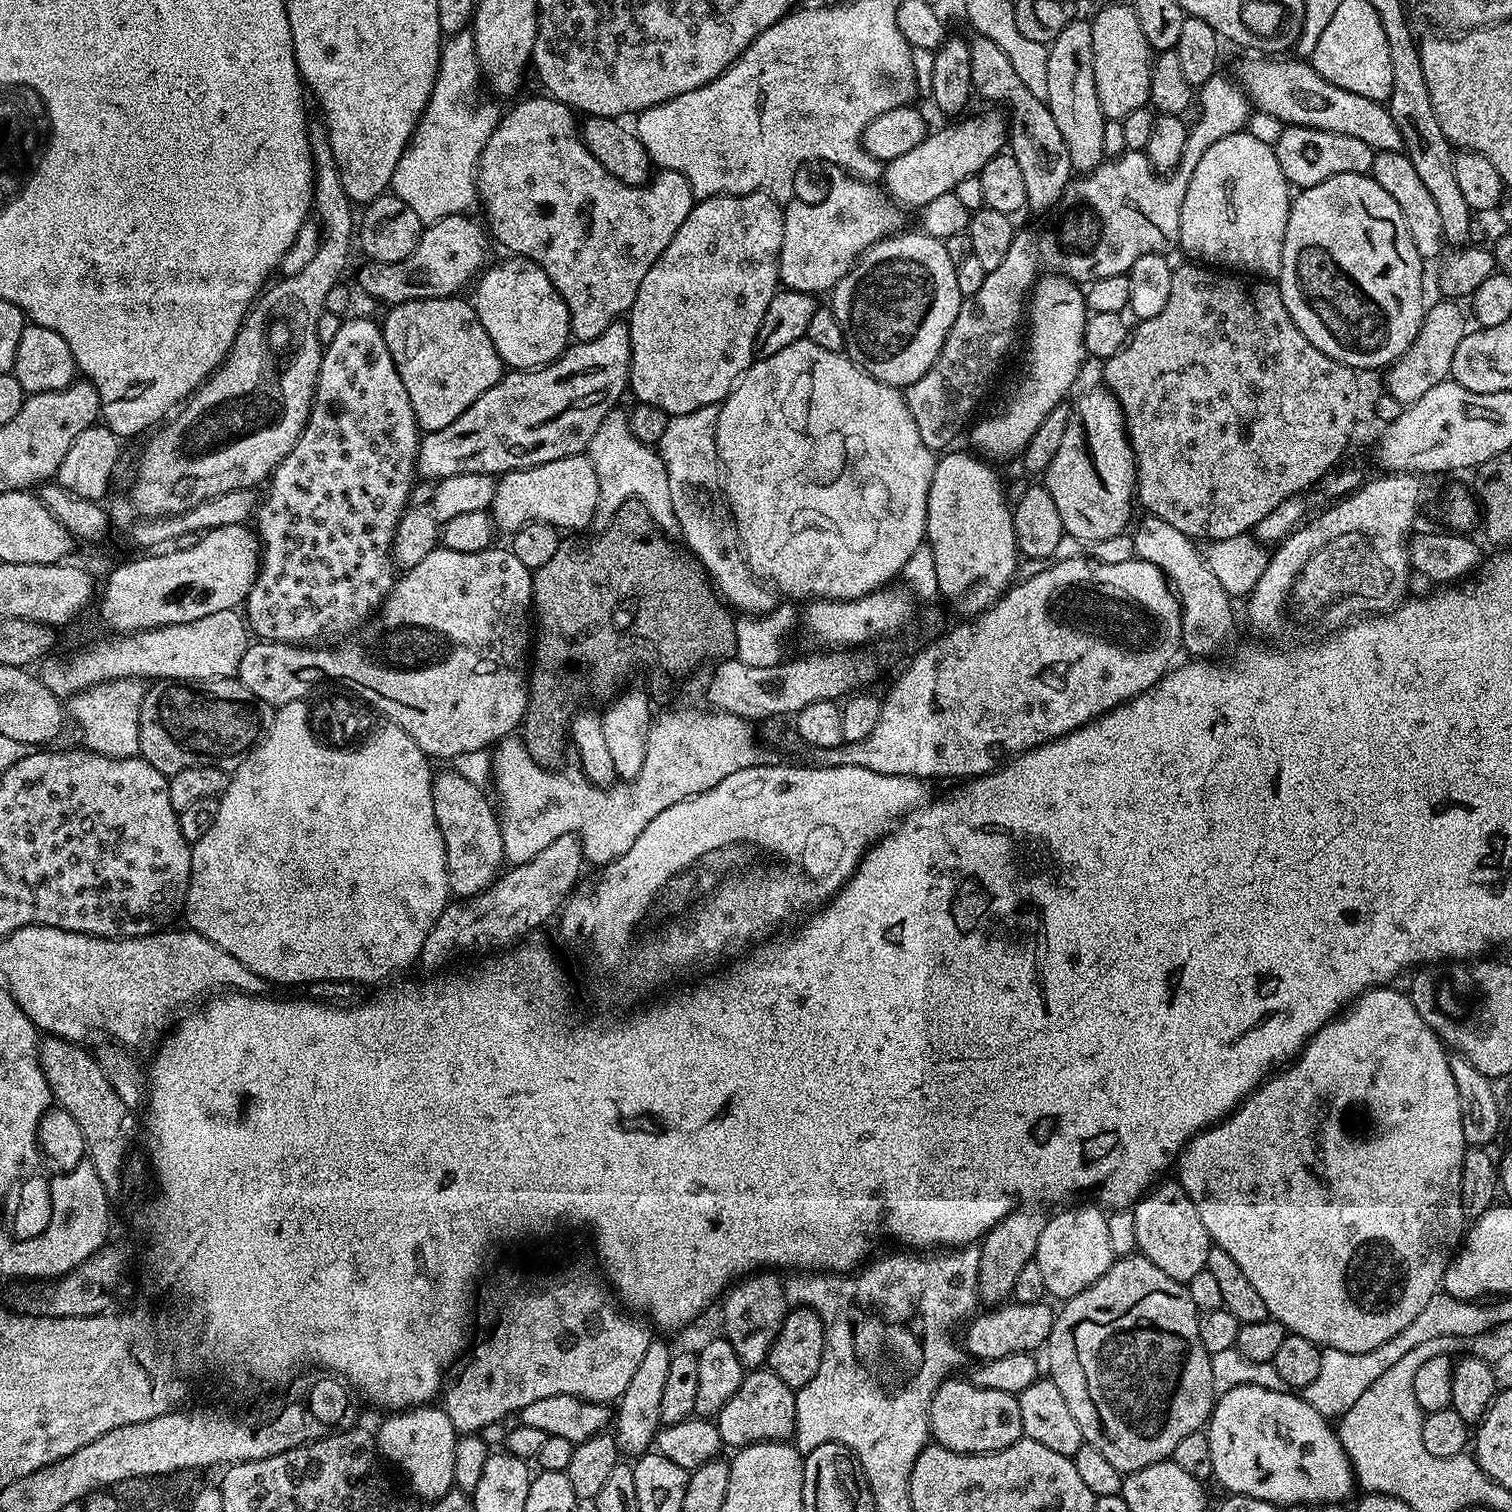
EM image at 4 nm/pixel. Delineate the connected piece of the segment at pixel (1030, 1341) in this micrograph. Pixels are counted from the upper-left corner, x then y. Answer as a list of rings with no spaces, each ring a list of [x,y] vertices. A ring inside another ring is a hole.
[[[1005,1302],[991,1310],[984,1310],[988,1312],[981,1311],[973,1315],[967,1321],[968,1329],[964,1332],[964,1340],[962,1339],[963,1351],[969,1357],[977,1356],[975,1358],[977,1361],[987,1362],[994,1358],[1006,1358],[1006,1354],[1035,1353],[1036,1348],[1043,1349],[1047,1345],[1054,1319],[1053,1309],[1048,1309],[1046,1305],[1044,1302],[1039,1304]]]

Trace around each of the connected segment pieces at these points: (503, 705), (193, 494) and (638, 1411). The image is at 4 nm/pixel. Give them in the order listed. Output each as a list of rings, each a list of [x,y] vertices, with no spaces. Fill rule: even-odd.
[[[438,546],[430,554],[426,554],[426,558],[422,558],[422,562],[418,562],[418,566],[407,569],[397,579],[396,583],[392,586],[392,592],[384,599],[384,603],[380,605],[379,612],[355,633],[351,638],[341,639],[339,642],[333,643],[331,646],[301,646],[299,644],[274,644],[271,642],[252,642],[249,643],[246,654],[242,654],[242,662],[240,663],[240,671],[238,673],[238,679],[240,683],[246,686],[246,690],[250,690],[250,694],[258,694],[258,698],[262,698],[262,702],[271,704],[273,706],[279,706],[286,702],[294,702],[300,700],[303,696],[309,695],[317,686],[324,686],[327,680],[336,680],[335,687],[340,690],[347,690],[349,693],[355,694],[360,697],[361,700],[365,700],[373,708],[377,708],[383,716],[387,716],[388,719],[395,722],[395,724],[402,730],[406,730],[406,734],[410,734],[410,738],[414,738],[414,742],[420,749],[423,750],[424,755],[429,758],[435,758],[435,756],[441,756],[446,762],[451,761],[453,757],[460,754],[465,754],[466,751],[482,751],[484,749],[491,749],[500,743],[501,740],[507,740],[513,735],[512,732],[521,727],[524,723],[524,715],[528,709],[528,678],[530,675],[530,617],[533,615],[534,609],[532,606],[532,573],[533,569],[522,566],[522,562],[518,562],[518,558],[514,558],[514,554],[507,547],[497,548],[497,546],[491,546],[486,549],[482,549],[476,553],[460,553],[458,550],[448,549],[443,546]]]
[[[309,123],[308,145],[312,151],[314,169],[312,203],[321,234],[318,252],[298,274],[280,278],[276,285],[273,283],[259,297],[258,303],[245,316],[236,341],[228,351],[228,359],[192,393],[187,403],[145,446],[144,453],[140,456],[140,465],[136,468],[136,481],[132,484],[132,504],[136,507],[137,517],[182,514],[211,496],[263,485],[280,465],[282,458],[290,454],[294,442],[298,442],[306,426],[312,409],[312,399],[316,393],[322,355],[322,345],[318,342],[316,333],[318,318],[324,311],[326,294],[348,268],[348,255],[351,254],[352,248],[354,252],[354,204],[342,186],[340,171],[330,150],[328,130],[323,123]]]
[[[660,1338],[653,1339],[652,1345],[646,1350],[637,1373],[630,1380],[630,1386],[620,1396],[618,1407],[614,1412],[614,1435],[616,1445],[620,1447],[621,1453],[628,1458],[639,1458],[653,1447],[656,1433],[662,1425],[660,1415],[662,1414],[662,1390],[666,1387],[666,1374],[670,1371],[670,1362],[674,1355],[673,1349],[668,1349],[660,1341]]]

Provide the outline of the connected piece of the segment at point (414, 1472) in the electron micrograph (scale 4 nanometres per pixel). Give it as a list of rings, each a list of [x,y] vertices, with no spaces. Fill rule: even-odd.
[[[416,1405],[390,1415],[376,1430],[377,1451],[396,1464],[408,1478],[413,1490],[427,1502],[435,1502],[454,1486],[454,1454],[458,1433],[443,1407]]]

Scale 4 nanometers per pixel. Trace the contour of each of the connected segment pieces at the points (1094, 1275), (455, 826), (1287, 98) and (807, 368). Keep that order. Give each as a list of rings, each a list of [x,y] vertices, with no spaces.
[[[1068,1208],[1057,1216],[1047,1217],[1042,1234],[1038,1234],[1038,1250],[1035,1262],[1042,1278],[1046,1281],[1048,1296],[1057,1296],[1060,1302],[1071,1296],[1082,1294],[1106,1270],[1110,1270],[1114,1259],[1110,1250],[1110,1226],[1105,1209],[1096,1208]]]
[[[453,770],[437,771],[432,782],[434,818],[446,846],[448,887],[456,898],[477,896],[485,888],[491,888],[501,875],[500,864],[505,863],[500,817],[486,792]]]
[[[1252,58],[1256,60],[1244,60],[1240,64],[1240,76],[1238,83],[1244,89],[1244,95],[1248,97],[1251,107],[1257,112],[1265,112],[1274,118],[1278,118],[1281,125],[1306,126],[1318,130],[1330,130],[1334,134],[1350,134],[1350,138],[1358,138],[1366,142],[1376,152],[1398,152],[1404,147],[1402,134],[1398,134],[1398,126],[1394,124],[1394,118],[1389,114],[1387,107],[1379,100],[1362,98],[1362,94],[1350,94],[1350,90],[1342,90],[1342,86],[1334,86],[1334,82],[1326,82],[1318,70],[1314,70],[1311,63],[1300,58]]]
[[[805,338],[798,342],[790,342],[790,346],[786,346],[786,350],[778,350],[778,354],[753,359],[752,365],[744,371],[735,388],[720,405],[716,449],[720,455],[723,475],[726,477],[722,484],[724,495],[729,508],[732,509],[732,518],[736,521],[744,557],[752,571],[761,580],[771,584],[781,597],[804,602],[809,598],[857,600],[869,596],[879,588],[891,585],[895,581],[892,579],[895,576],[897,579],[903,573],[904,564],[910,554],[917,552],[925,543],[928,495],[937,457],[933,449],[928,448],[926,442],[922,442],[918,426],[914,426],[914,418],[904,401],[903,391],[891,388],[869,372],[863,372],[844,352],[831,352]]]

